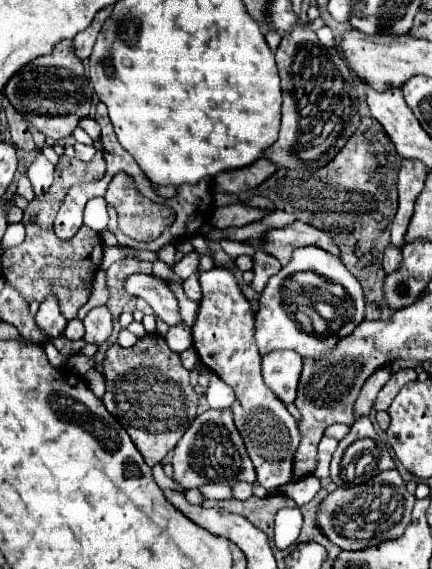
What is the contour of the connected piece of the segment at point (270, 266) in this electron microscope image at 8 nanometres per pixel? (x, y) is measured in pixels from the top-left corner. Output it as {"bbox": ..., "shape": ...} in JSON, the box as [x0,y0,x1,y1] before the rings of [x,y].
{"bbox":[252,250,280,290],"shape":[[[256,250],[256,256],[254,256],[254,280],[252,280],[252,288],[254,290],[264,290],[270,276],[274,276],[276,272],[280,270],[280,262],[276,262],[276,258],[264,254],[262,250]]]}

